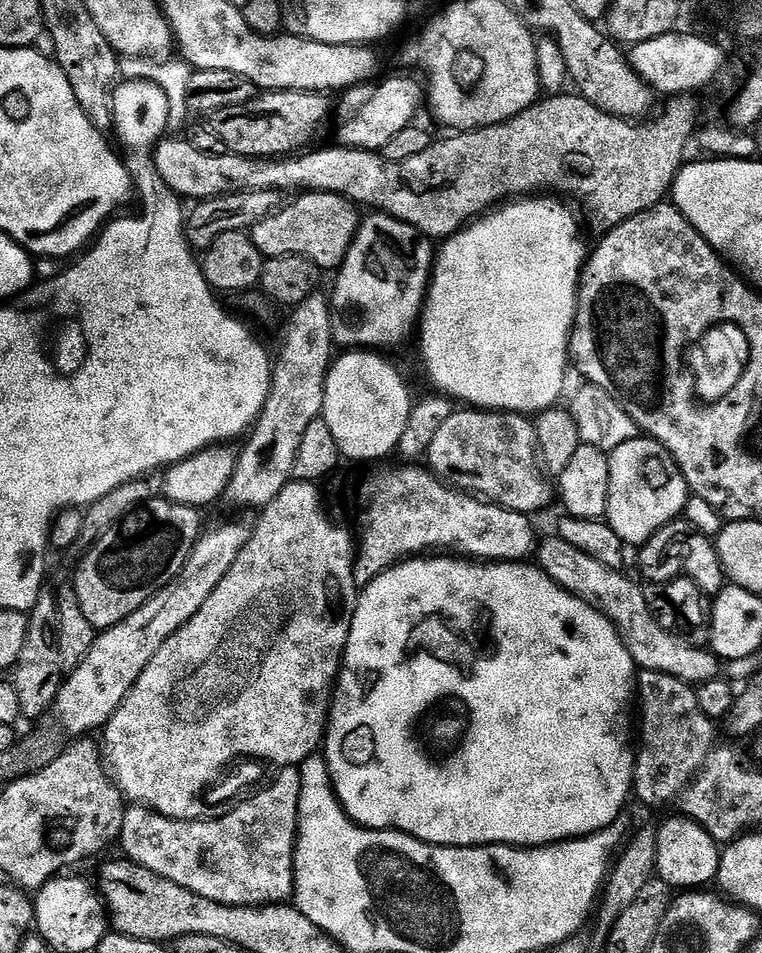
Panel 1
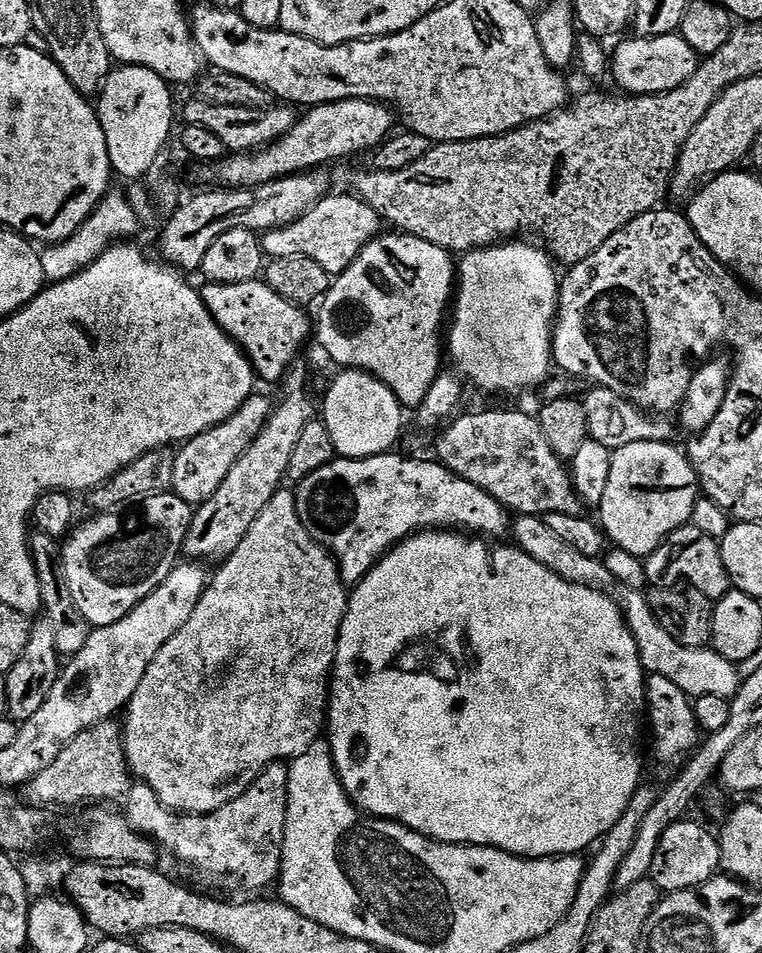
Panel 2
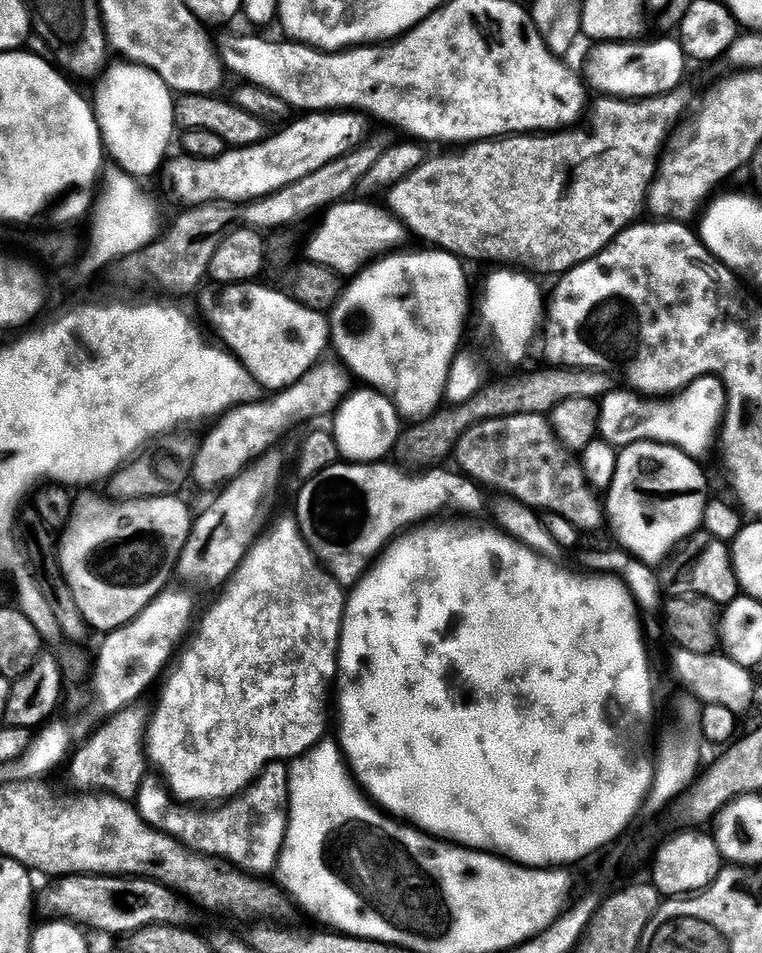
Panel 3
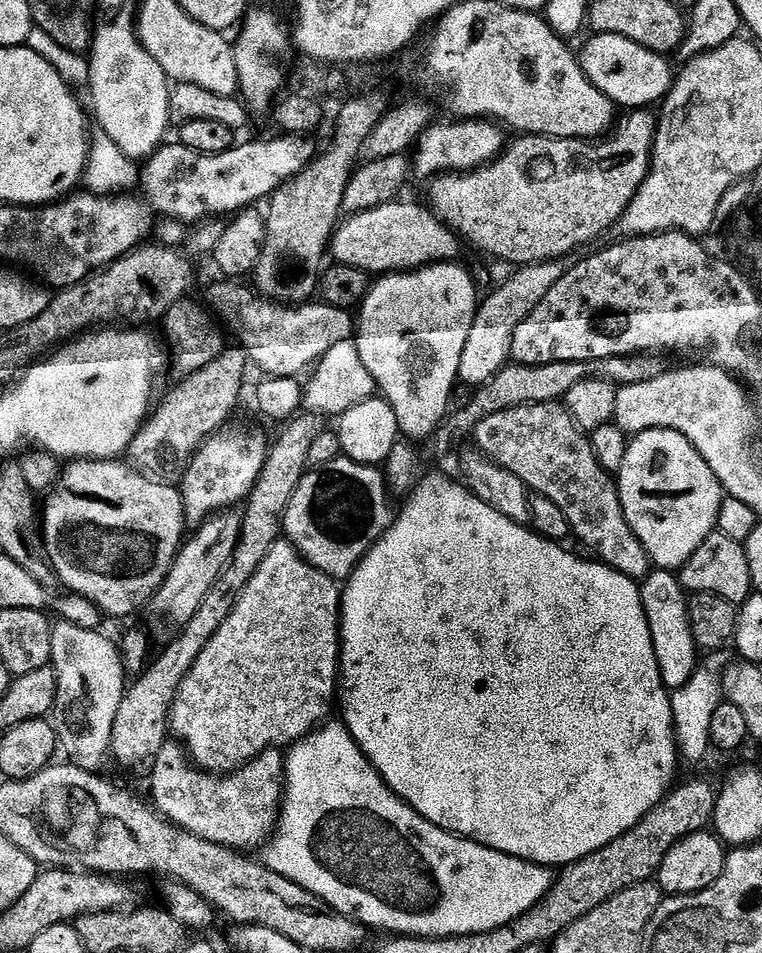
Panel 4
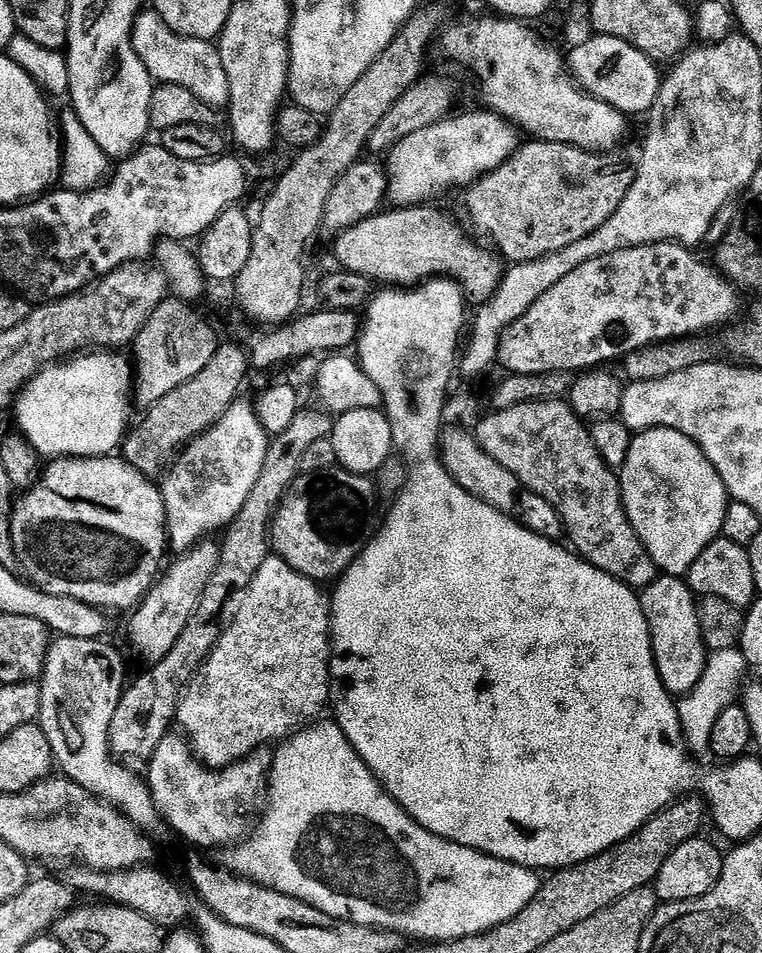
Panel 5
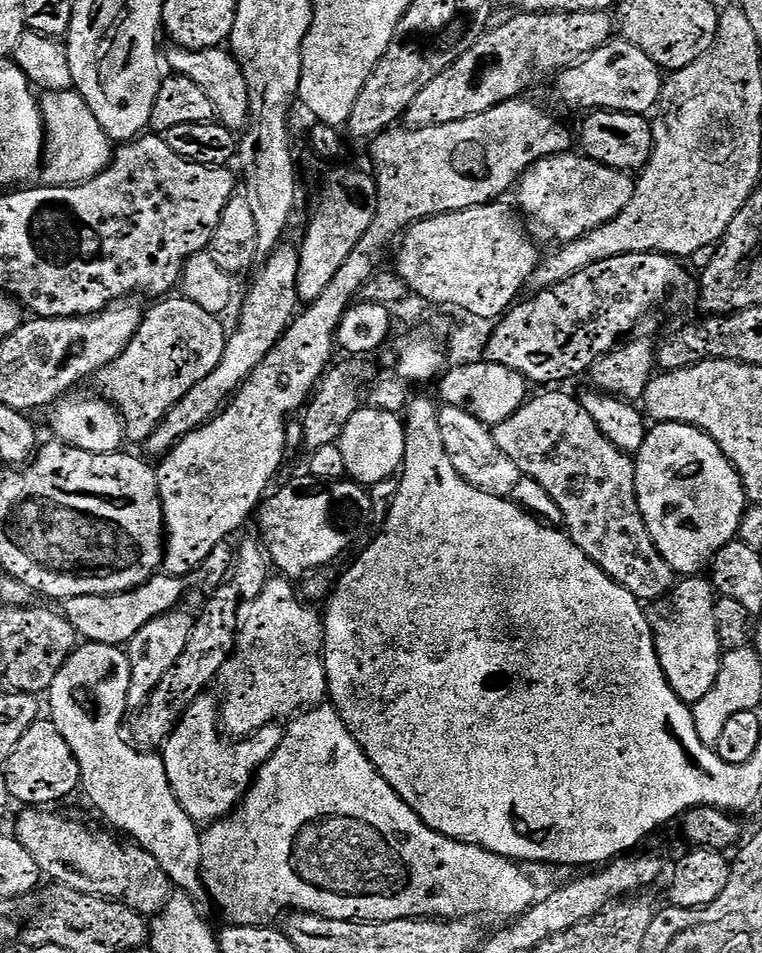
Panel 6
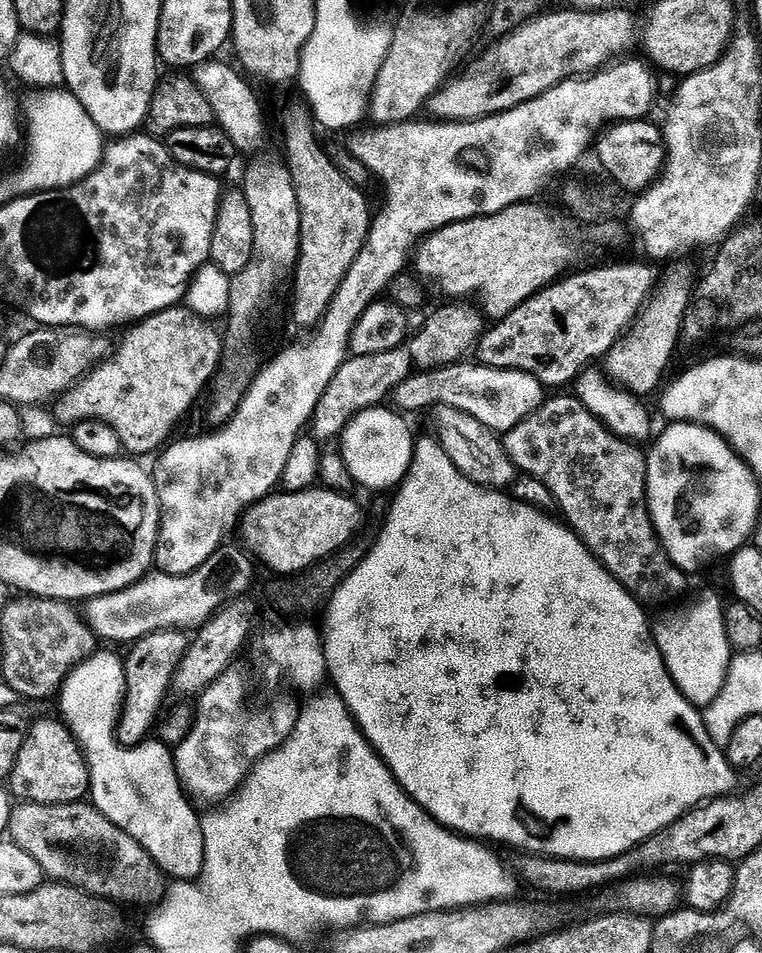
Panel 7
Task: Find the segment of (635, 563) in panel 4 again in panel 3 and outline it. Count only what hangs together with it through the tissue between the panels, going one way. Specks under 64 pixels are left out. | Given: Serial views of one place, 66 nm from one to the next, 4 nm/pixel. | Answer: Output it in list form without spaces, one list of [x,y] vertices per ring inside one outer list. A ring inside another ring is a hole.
[[[547,415],[535,416],[507,416],[497,420],[487,420],[478,426],[474,426],[456,444],[454,460],[457,460],[459,471],[469,480],[476,481],[485,489],[496,489],[499,493],[513,496],[521,500],[526,506],[539,510],[541,513],[553,512],[562,514],[566,522],[574,522],[574,526],[581,533],[596,532],[606,524],[606,508],[598,497],[597,489],[584,473],[583,463],[578,459],[577,453],[569,452],[563,441],[559,439],[552,421]]]

